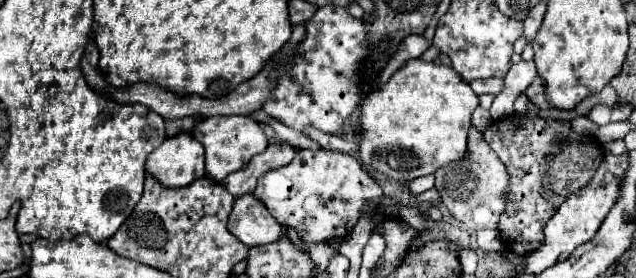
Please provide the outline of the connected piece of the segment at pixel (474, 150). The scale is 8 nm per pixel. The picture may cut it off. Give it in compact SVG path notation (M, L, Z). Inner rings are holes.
M475 129L469 131L469 147L461 161L443 165L435 173L435 187L441 193L441 203L449 213L471 231L497 229L501 213L505 211L509 173L493 149L485 143L483 135Z

